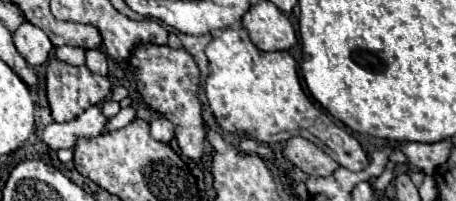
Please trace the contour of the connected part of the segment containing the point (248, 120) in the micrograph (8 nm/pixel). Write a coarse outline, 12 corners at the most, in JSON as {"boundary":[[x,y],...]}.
{"boundary":[[242,26],[206,46],[204,90],[224,132],[293,135],[360,172],[368,156],[308,100],[296,60]]}

